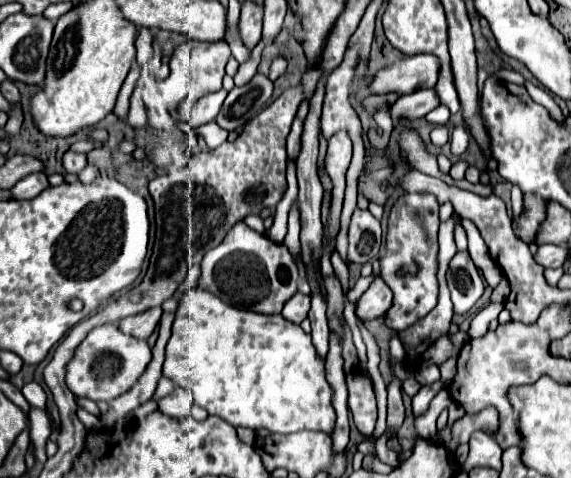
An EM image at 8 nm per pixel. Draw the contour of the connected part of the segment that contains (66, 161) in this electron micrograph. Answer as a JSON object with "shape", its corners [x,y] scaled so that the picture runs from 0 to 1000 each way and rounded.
{"shape":[[[117,316],[110,324],[110,345],[114,345],[117,362],[142,362],[145,349],[152,345],[152,324],[149,320],[131,320],[131,316]]]}

